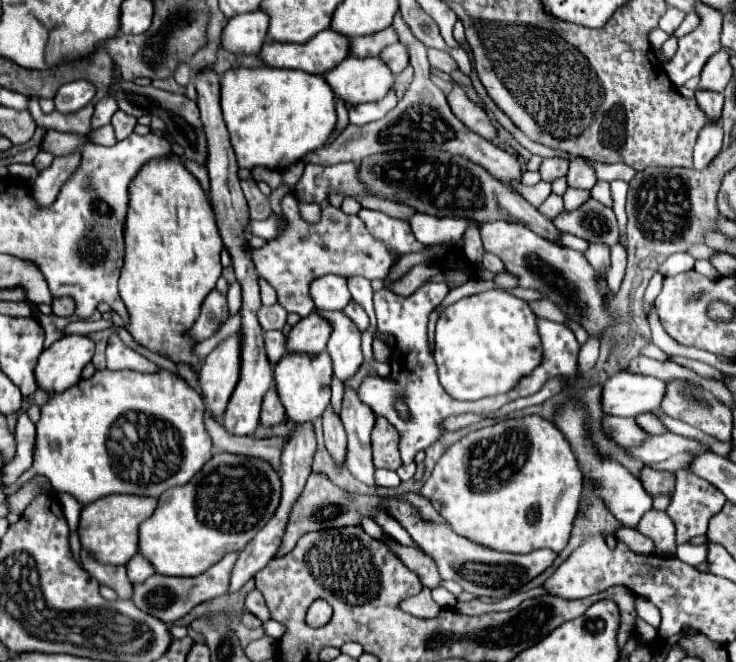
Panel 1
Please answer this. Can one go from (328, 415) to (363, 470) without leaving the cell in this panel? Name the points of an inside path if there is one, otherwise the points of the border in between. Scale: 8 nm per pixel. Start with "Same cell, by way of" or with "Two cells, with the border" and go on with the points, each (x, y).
Two cells, with the border (340, 416), (341, 422), (343, 423), (348, 438), (344, 465)

